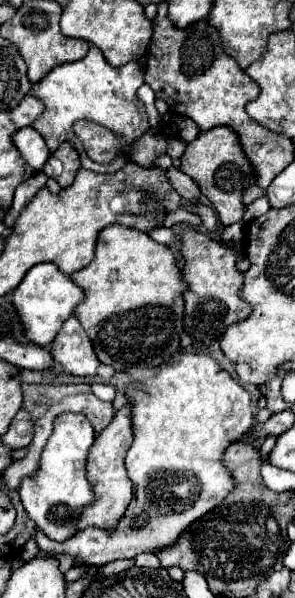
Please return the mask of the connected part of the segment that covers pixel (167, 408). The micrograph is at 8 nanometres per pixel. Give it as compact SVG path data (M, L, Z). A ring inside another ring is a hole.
M180 352L176 354L176 360L178 362L174 366L162 366L162 370L150 380L134 382L126 392L132 400L134 426L134 442L126 454L126 470L130 480L134 482L134 498L126 514L118 520L118 526L112 530L86 528L60 544L44 536L44 532L36 530L34 542L38 544L40 554L64 554L74 560L78 558L86 566L104 566L116 558L134 558L140 552L156 554L176 544L190 524L214 510L234 490L234 476L222 460L226 448L254 426L252 398L248 390L244 390L210 356L202 352Z

